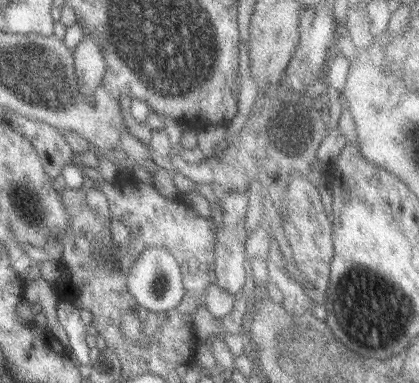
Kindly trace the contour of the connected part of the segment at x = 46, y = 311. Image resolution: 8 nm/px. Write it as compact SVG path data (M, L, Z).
M38 278L38 280L25 279L21 297L29 305L40 305L40 313L46 316L45 332L52 334L54 339L66 348L68 346L68 341L66 341L66 335L64 335L62 327L58 325L55 313L55 306L58 300L54 293L52 293L51 283L41 278Z

